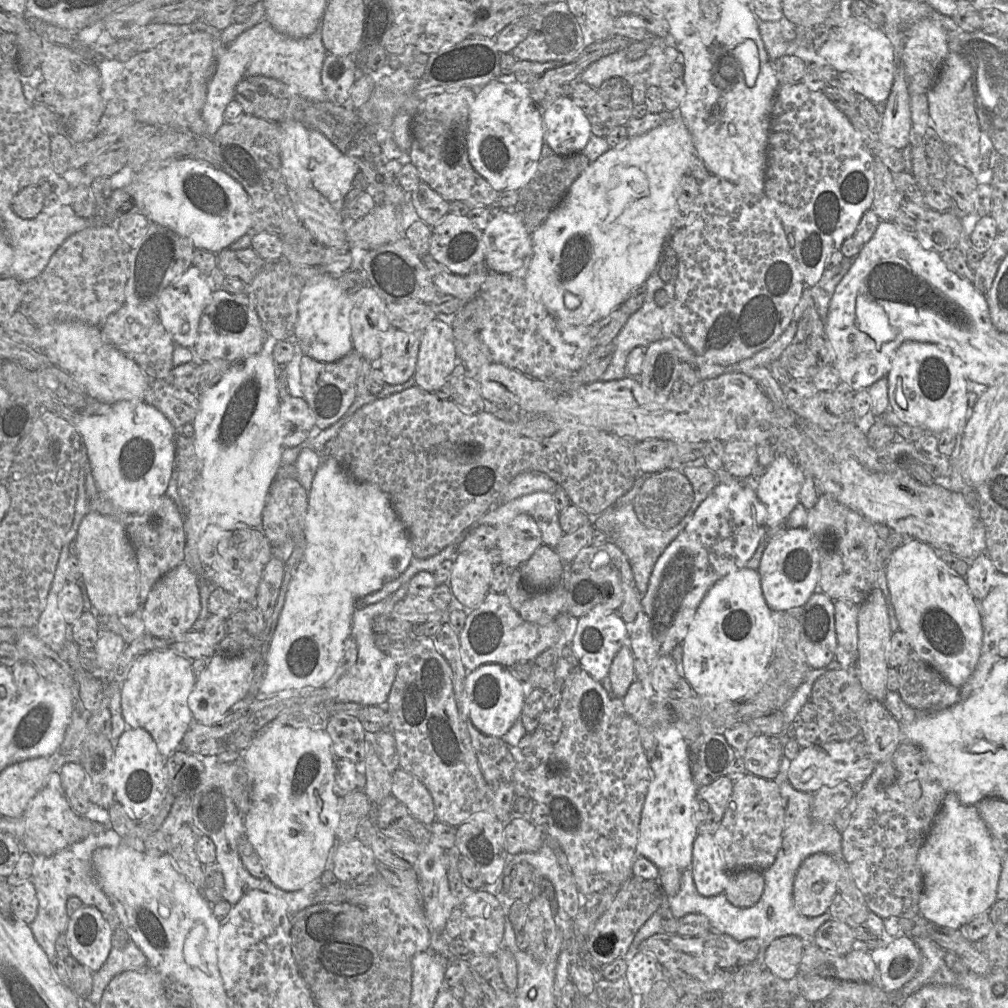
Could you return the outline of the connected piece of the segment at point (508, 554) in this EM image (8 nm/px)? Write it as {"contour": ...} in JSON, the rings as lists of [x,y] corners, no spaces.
{"contour":[[[519,514],[504,525],[493,526],[498,530],[496,547],[500,551],[501,563],[510,569],[518,569],[525,563],[541,545],[541,533],[534,519],[527,514]]]}

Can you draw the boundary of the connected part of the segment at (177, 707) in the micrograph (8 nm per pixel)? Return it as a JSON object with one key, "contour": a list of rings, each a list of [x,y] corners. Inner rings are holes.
{"contour":[[[161,649],[142,655],[121,686],[121,708],[127,728],[146,730],[164,758],[181,748],[183,736],[191,725],[193,716],[188,698],[195,681],[189,658],[175,650]]]}

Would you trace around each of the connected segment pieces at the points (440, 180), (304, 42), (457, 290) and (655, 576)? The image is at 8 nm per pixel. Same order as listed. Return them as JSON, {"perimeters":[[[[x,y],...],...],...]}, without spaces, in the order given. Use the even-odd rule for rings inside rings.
{"perimeters":[[[[450,91],[432,95],[422,101],[412,116],[410,162],[418,169],[421,180],[446,201],[463,201],[471,208],[490,207],[498,199],[496,191],[469,162],[467,131],[471,105],[477,92]]],[[[264,19],[244,31],[230,45],[220,43],[220,34],[214,38],[216,64],[208,82],[207,96],[201,112],[207,136],[213,138],[225,123],[224,113],[227,105],[234,100],[236,85],[250,76],[261,75],[277,79],[306,99],[328,100],[321,80],[323,63],[328,55],[322,42],[321,24],[310,36],[293,38],[277,31],[267,19]]],[[[430,253],[423,255],[421,259],[440,294],[452,295],[465,301],[471,300],[479,293],[489,273],[485,264],[482,264],[472,273],[461,276],[448,271]]],[[[752,482],[718,483],[700,503],[684,529],[660,554],[651,572],[647,590],[641,597],[636,618],[632,624],[626,624],[635,679],[645,687],[647,698],[655,694],[651,688],[650,675],[656,660],[669,655],[674,646],[682,643],[710,587],[721,578],[745,567],[768,530],[765,522],[766,508],[757,498]]]]}

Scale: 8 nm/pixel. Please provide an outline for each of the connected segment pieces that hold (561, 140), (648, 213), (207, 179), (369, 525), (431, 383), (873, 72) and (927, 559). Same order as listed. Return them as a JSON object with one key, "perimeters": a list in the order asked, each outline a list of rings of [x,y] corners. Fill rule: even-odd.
{"perimeters":[[[[570,96],[557,98],[542,111],[542,118],[544,141],[554,155],[582,152],[592,135],[588,117]]],[[[675,113],[672,119],[662,125],[643,135],[627,138],[625,142],[611,147],[591,162],[572,183],[561,202],[551,211],[544,223],[531,233],[533,253],[523,279],[532,297],[558,320],[579,326],[592,327],[619,308],[635,288],[644,285],[657,264],[665,240],[672,233],[672,223],[677,210],[678,186],[683,176],[688,174],[689,162],[693,154],[695,154],[695,147],[692,135],[685,122]]],[[[190,156],[176,158],[154,171],[143,171],[136,174],[132,185],[136,204],[150,222],[166,226],[177,234],[188,238],[195,249],[218,254],[229,248],[241,236],[250,233],[252,205],[249,195],[238,181],[218,166]]],[[[333,457],[323,459],[308,492],[305,539],[304,555],[288,586],[270,644],[259,694],[323,687],[334,675],[343,657],[345,641],[351,636],[353,612],[360,605],[360,599],[399,577],[413,558],[409,534],[389,497],[374,484],[353,479]]],[[[436,317],[421,336],[413,376],[415,384],[434,392],[449,380],[457,361],[452,326],[447,318]]],[[[851,14],[845,25],[832,28],[831,36],[816,52],[840,73],[856,94],[862,94],[874,104],[886,102],[894,82],[896,64],[895,50],[882,28],[871,27]]],[[[912,540],[893,550],[886,565],[886,577],[899,630],[907,636],[913,652],[938,671],[949,684],[960,689],[977,666],[983,642],[979,602],[971,594],[965,577],[952,571],[931,545],[919,540]]]]}

